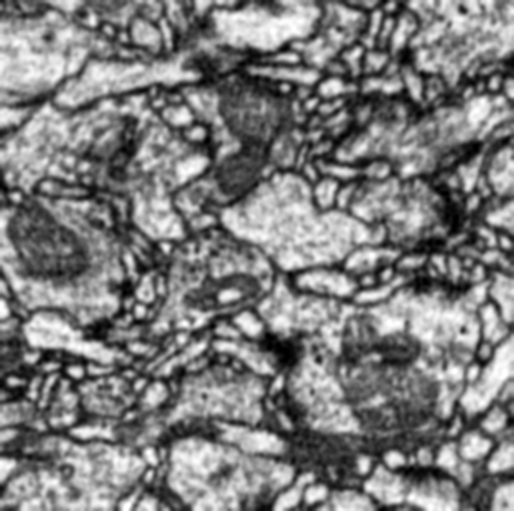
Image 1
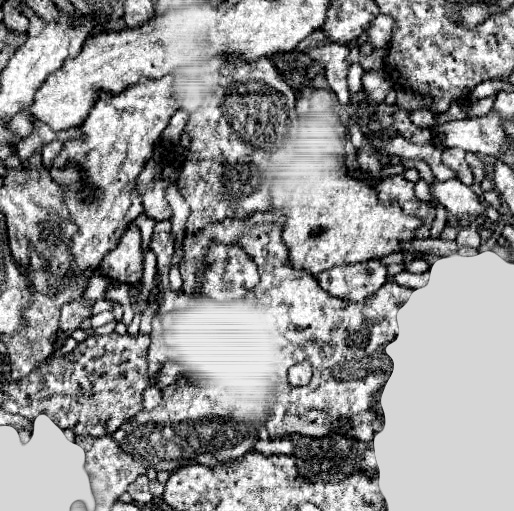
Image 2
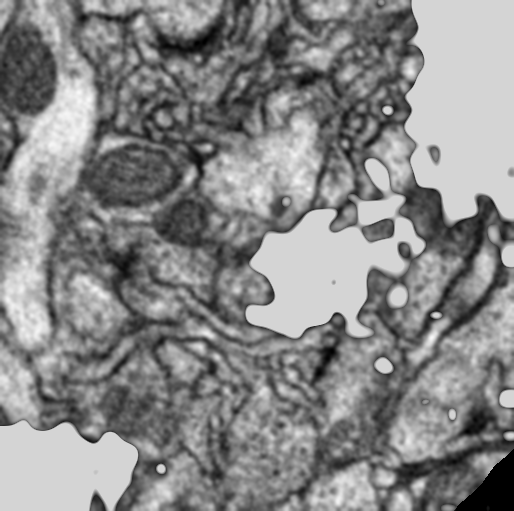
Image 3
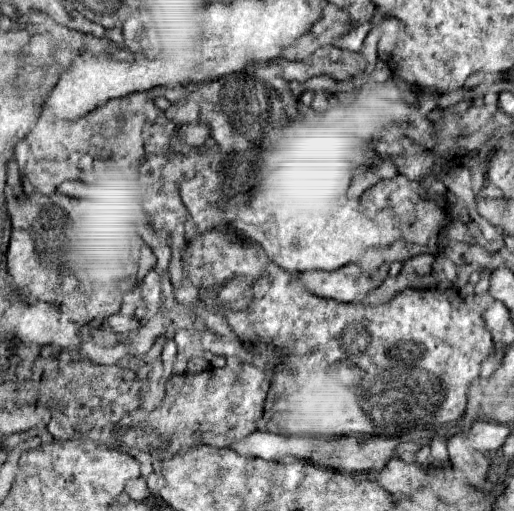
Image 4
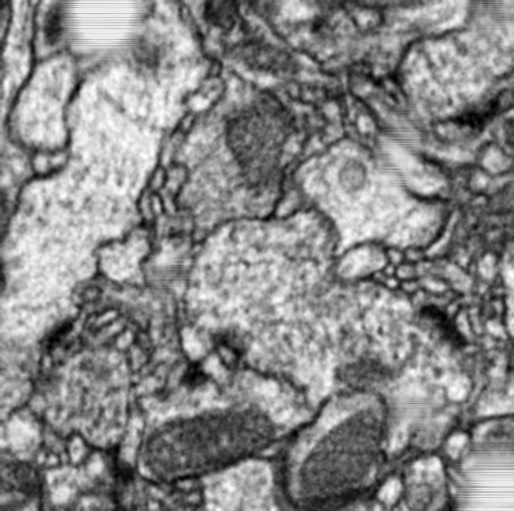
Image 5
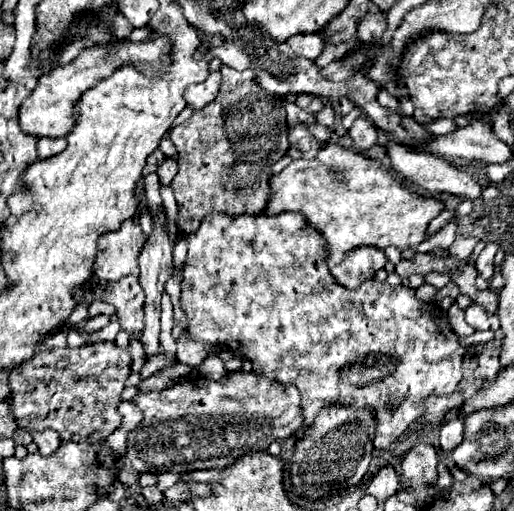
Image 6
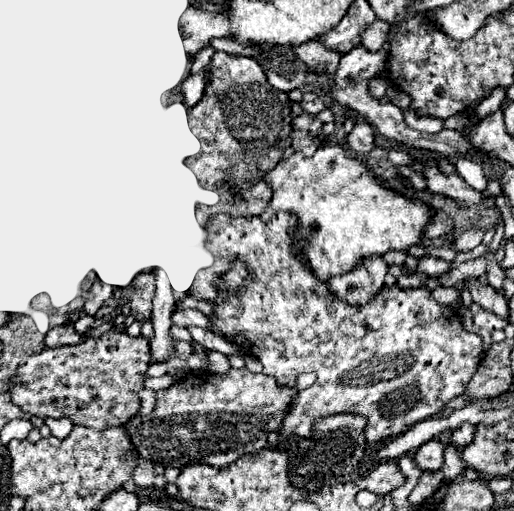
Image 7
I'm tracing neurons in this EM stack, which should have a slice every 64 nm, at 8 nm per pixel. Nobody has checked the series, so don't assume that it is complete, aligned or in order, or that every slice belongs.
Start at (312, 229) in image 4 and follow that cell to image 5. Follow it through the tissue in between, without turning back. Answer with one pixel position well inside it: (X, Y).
(382, 211)

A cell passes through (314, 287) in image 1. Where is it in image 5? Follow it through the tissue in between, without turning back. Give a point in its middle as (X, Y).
(369, 259)

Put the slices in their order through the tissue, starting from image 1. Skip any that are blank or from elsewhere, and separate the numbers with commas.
1, 4, 3, 2, 7, 6, 5

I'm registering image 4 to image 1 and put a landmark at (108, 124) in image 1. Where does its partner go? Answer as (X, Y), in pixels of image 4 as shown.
(114, 125)

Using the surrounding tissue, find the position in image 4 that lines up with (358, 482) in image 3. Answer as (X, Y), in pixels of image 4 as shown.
(117, 473)

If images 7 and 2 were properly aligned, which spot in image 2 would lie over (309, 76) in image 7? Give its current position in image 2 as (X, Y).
(313, 72)

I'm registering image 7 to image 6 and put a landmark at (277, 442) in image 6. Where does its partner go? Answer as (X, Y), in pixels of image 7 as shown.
(276, 438)

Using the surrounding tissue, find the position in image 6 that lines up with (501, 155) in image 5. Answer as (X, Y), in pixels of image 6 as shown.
(512, 150)

